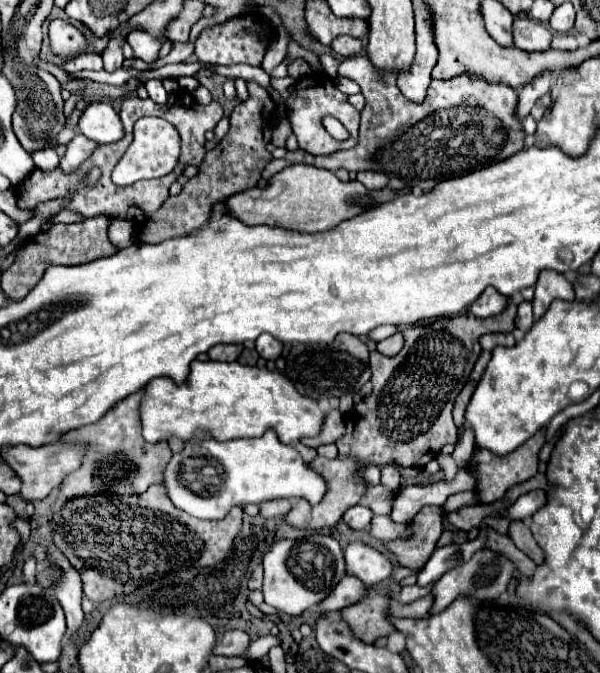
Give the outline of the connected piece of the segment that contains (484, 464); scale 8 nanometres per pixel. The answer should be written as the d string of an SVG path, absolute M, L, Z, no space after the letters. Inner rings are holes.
M540 429L540 433L530 437L524 445L520 445L520 449L512 451L506 457L494 455L494 453L490 453L486 449L476 449L474 455L472 455L472 461L470 461L470 469L478 477L476 491L478 491L480 501L482 503L494 503L496 499L502 499L502 495L506 493L508 487L512 487L516 483L522 483L522 481L528 481L530 477L534 477L536 475L536 467L538 467L538 451L540 451L542 445L544 445L544 429Z

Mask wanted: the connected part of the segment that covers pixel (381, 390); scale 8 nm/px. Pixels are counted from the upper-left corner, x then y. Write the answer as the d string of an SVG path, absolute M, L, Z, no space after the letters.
M510 299L504 313L486 319L474 319L472 313L462 313L452 319L436 319L432 323L420 323L406 327L404 347L396 357L384 357L378 351L370 353L372 365L372 395L362 399L346 413L346 433L336 441L338 457L316 457L310 467L326 479L328 493L320 503L312 505L298 499L288 513L286 523L296 529L320 531L334 527L346 509L356 505L364 495L366 483L356 477L354 471L364 465L384 465L398 461L404 467L424 467L432 461L440 449L450 443L456 445L456 425L452 421L454 399L466 385L472 367L482 353L478 337L484 333L512 333L518 305Z

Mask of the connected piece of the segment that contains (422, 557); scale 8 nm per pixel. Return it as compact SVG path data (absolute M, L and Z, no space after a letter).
M426 505L408 523L410 537L382 541L382 545L394 555L398 565L420 571L436 549L436 543L444 531L444 517L444 507Z

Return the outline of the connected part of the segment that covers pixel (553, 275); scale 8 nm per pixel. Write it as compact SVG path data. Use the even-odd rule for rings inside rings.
M542 271L534 289L536 289L536 295L534 295L532 305L534 305L536 321L546 313L546 309L550 307L554 299L564 299L564 301L574 299L572 285L566 281L562 273L556 273L556 271Z

